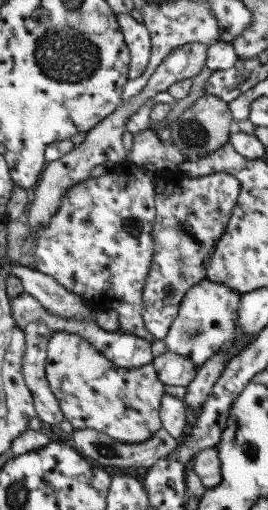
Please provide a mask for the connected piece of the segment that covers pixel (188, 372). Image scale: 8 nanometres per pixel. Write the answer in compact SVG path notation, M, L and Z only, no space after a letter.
M170 351L155 357L153 363L164 384L182 387L188 387L200 369L191 359Z

